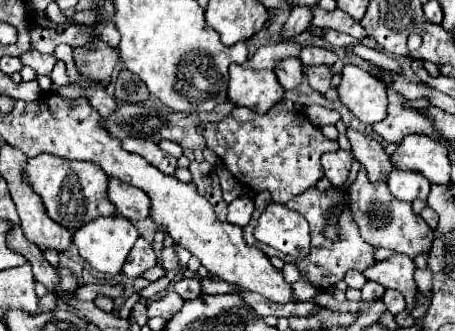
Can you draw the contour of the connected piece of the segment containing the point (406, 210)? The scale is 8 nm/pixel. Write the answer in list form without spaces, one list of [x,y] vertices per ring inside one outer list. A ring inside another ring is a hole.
[[[360,167],[358,177],[354,183],[346,187],[348,199],[350,199],[350,209],[354,213],[354,221],[360,227],[360,233],[364,241],[368,241],[374,247],[386,247],[394,249],[396,253],[406,253],[408,257],[416,257],[422,251],[428,251],[434,239],[432,229],[424,223],[422,217],[416,217],[412,213],[412,205],[404,205],[402,201],[396,201],[392,193],[388,191],[386,183],[372,185],[364,173],[364,167]]]

